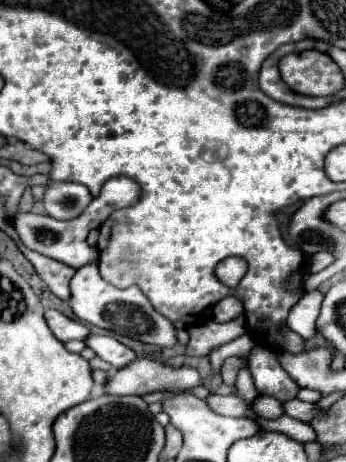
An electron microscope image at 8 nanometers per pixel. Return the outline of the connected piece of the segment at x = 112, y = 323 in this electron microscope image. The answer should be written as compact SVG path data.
M97 260L81 266L77 270L77 274L73 276L69 304L75 312L75 316L87 324L107 328L121 336L129 336L133 340L141 340L141 342L147 342L147 344L153 344L159 348L173 348L179 344L177 330L171 324L171 320L167 320L165 316L159 316L159 312L155 312L155 308L151 308L151 302L147 300L147 296L143 296L143 292L139 288L131 286L131 288L119 290L119 288L111 286L109 282L105 282L99 274Z

